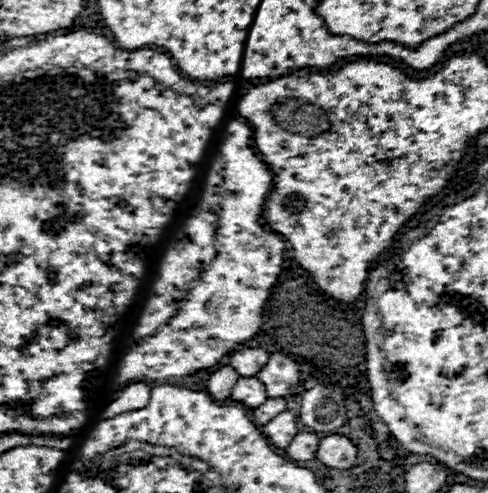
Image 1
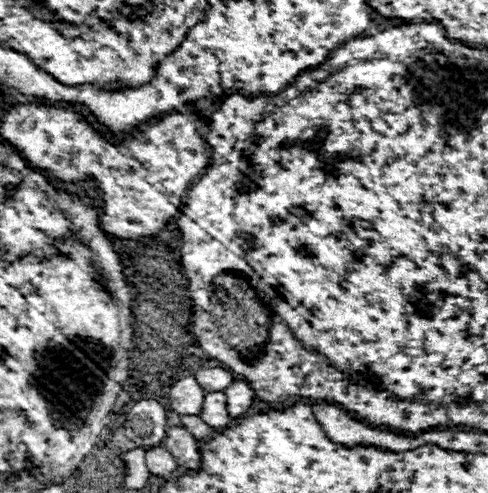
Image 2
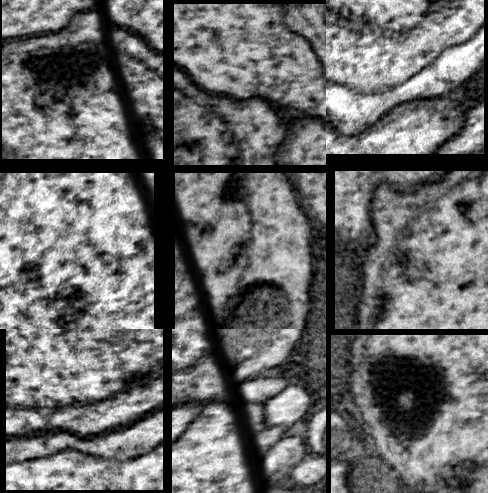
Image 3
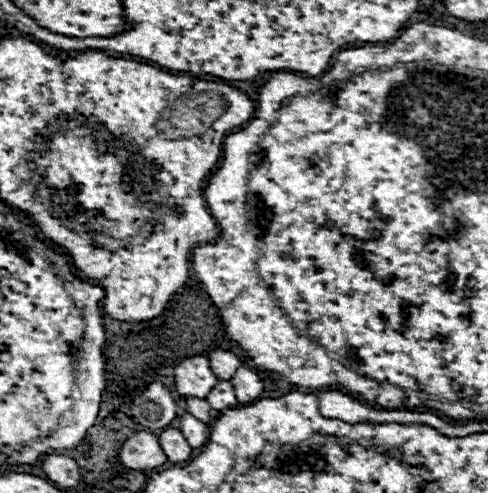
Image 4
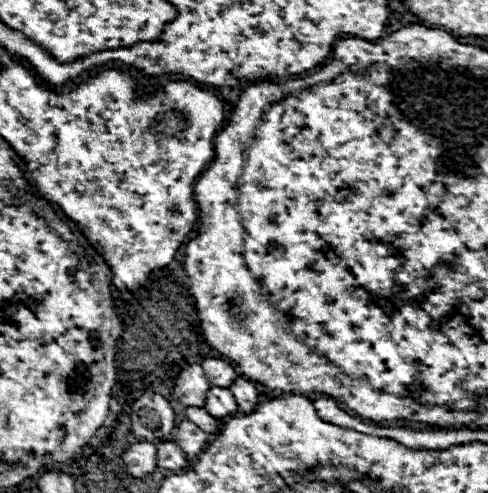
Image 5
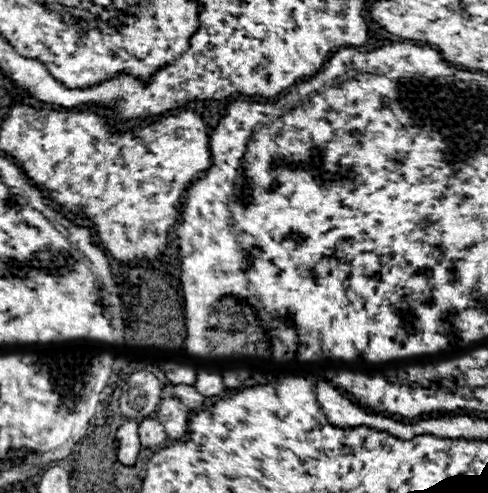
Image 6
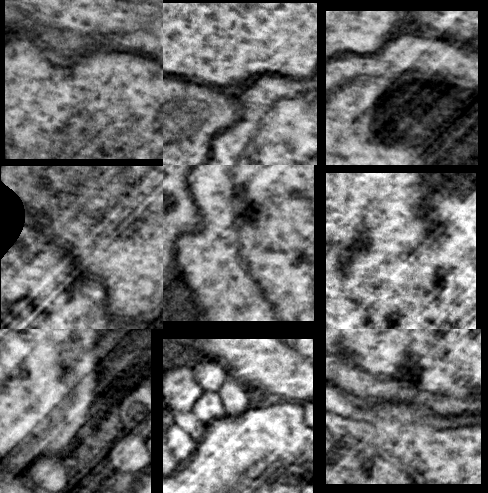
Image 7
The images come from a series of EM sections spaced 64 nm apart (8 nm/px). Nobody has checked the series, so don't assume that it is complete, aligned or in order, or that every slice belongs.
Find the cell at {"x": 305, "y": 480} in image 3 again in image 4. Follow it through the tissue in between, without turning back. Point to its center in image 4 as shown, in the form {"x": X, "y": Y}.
{"x": 173, "y": 441}

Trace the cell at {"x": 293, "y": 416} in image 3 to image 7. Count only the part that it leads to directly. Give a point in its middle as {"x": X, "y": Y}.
{"x": 180, "y": 391}

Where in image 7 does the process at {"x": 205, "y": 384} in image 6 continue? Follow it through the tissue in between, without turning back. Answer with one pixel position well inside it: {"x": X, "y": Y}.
{"x": 209, "y": 407}

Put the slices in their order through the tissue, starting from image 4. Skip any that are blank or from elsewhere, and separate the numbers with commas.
4, 7, 1, 5, 6, 2, 3

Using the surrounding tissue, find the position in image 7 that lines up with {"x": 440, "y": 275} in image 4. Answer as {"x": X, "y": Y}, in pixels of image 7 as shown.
{"x": 427, "y": 283}

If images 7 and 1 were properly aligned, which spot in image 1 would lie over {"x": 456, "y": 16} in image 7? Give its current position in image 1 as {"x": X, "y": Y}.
{"x": 32, "y": 10}

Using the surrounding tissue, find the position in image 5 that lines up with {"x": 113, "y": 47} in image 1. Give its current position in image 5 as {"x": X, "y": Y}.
{"x": 389, "y": 41}

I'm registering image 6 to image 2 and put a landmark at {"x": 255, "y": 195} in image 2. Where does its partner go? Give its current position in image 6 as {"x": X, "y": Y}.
{"x": 253, "y": 209}

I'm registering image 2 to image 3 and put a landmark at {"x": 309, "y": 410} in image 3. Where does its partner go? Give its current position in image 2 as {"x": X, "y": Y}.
{"x": 167, "y": 404}

